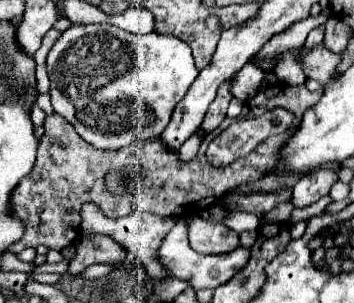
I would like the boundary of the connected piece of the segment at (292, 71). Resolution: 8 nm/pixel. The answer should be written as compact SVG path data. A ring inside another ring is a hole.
M290 49L282 53L273 72L278 81L292 86L302 86L306 82L306 76L302 74L302 67L297 57L298 49Z

